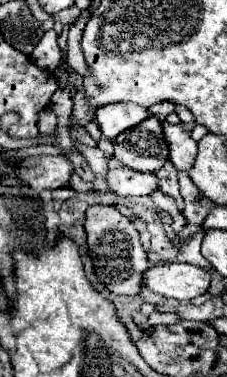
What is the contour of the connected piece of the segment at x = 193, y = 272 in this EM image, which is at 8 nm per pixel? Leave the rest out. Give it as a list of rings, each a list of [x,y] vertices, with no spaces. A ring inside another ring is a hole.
[[[179,262],[155,264],[147,268],[141,278],[143,286],[151,292],[177,300],[191,300],[199,294],[205,294],[211,282],[211,274],[207,270]]]

